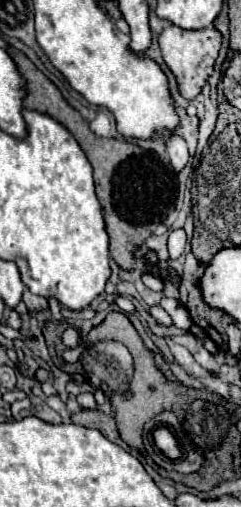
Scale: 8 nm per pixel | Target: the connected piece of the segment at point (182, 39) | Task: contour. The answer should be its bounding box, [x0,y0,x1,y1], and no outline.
[159,25,221,101]

